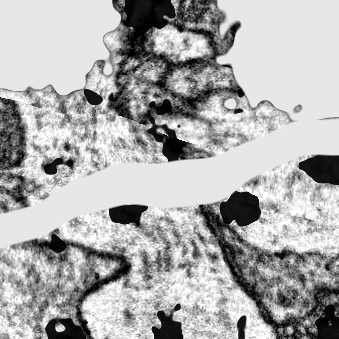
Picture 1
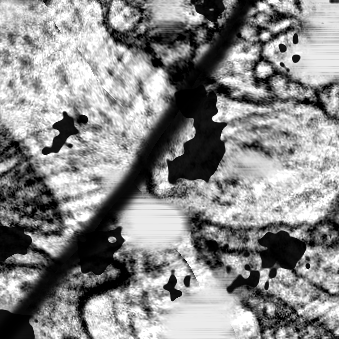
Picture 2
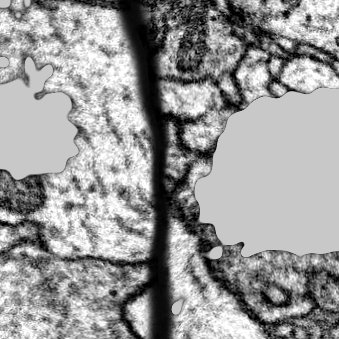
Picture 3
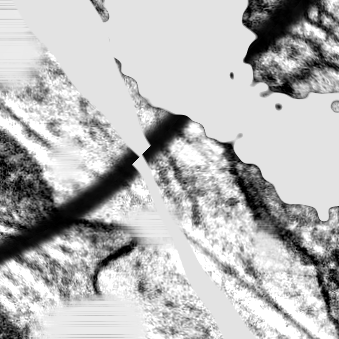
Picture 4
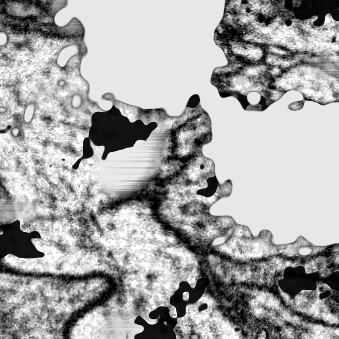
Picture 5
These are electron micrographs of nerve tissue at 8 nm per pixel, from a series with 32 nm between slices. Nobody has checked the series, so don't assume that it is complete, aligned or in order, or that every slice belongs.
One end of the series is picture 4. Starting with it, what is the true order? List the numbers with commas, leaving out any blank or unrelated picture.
4, 1, 3, 5, 2

